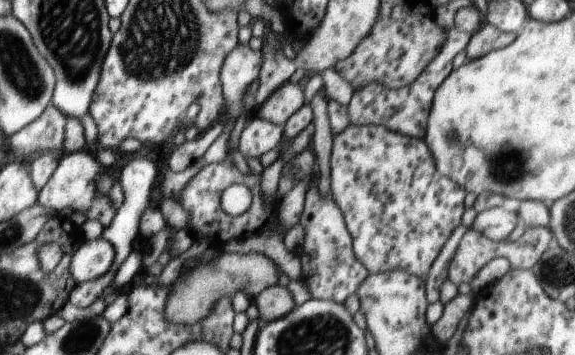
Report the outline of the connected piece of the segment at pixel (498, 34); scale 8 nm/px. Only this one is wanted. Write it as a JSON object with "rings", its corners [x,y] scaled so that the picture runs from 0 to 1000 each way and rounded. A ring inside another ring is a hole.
{"rings":[[[840,62],[835,79],[817,99],[821,110],[809,135],[810,172],[830,166],[850,144],[885,127],[897,96],[896,87],[877,90]]]}

